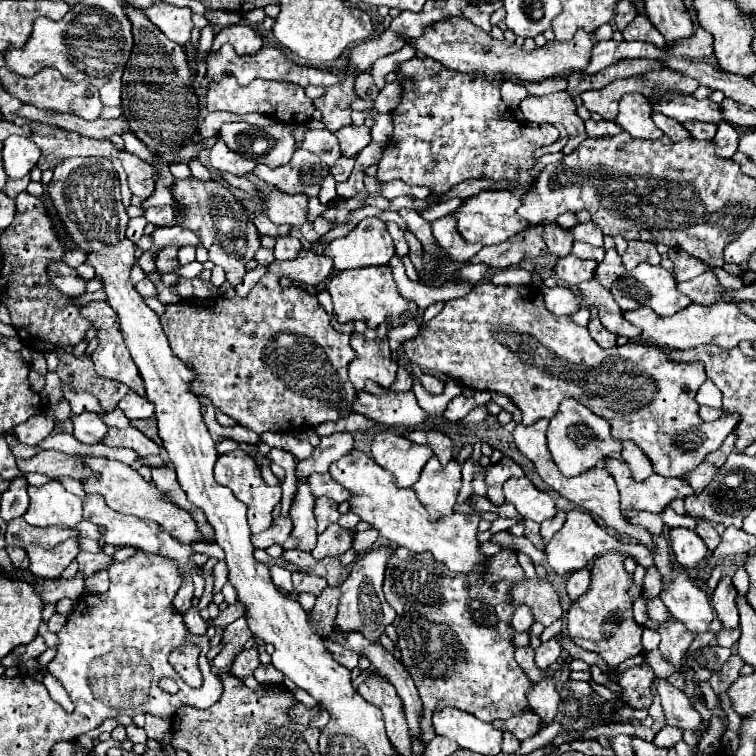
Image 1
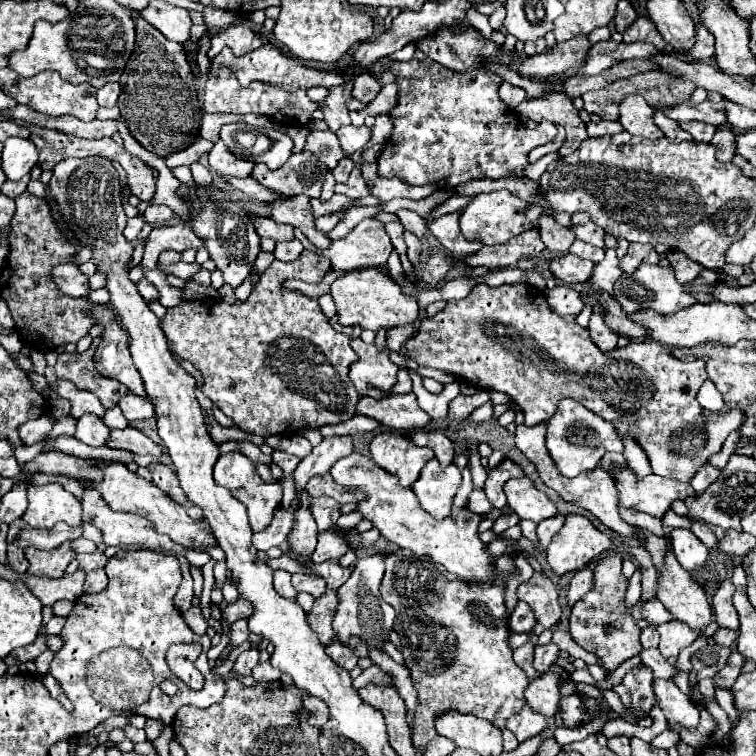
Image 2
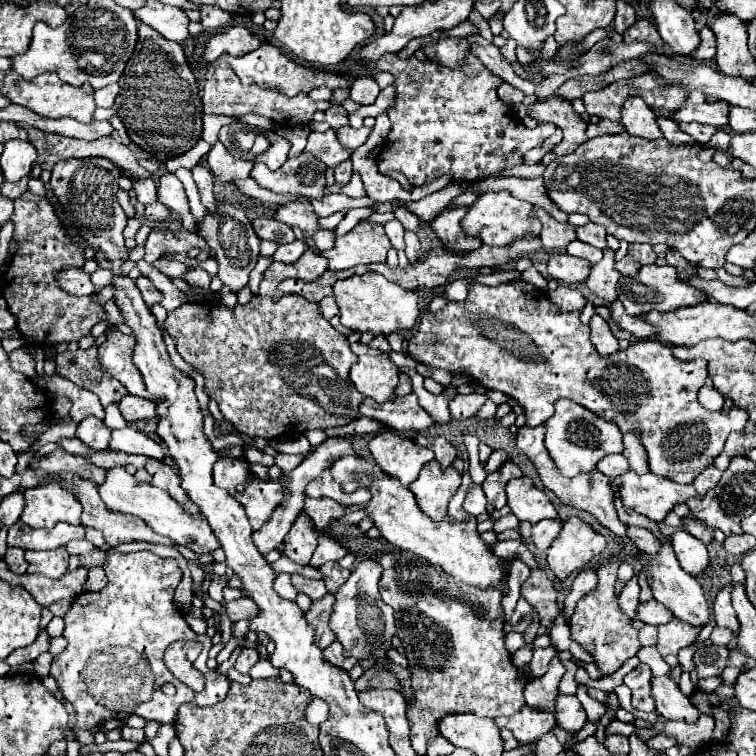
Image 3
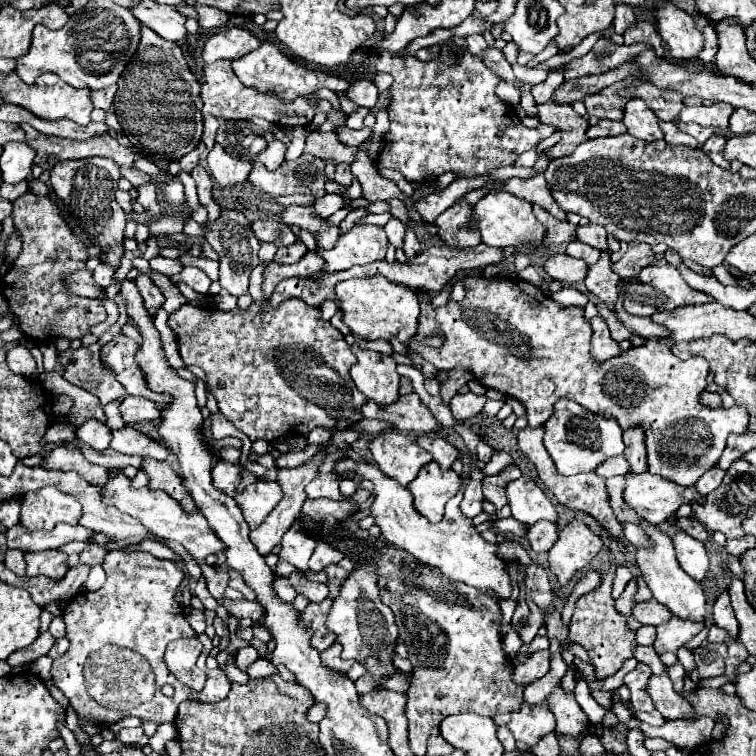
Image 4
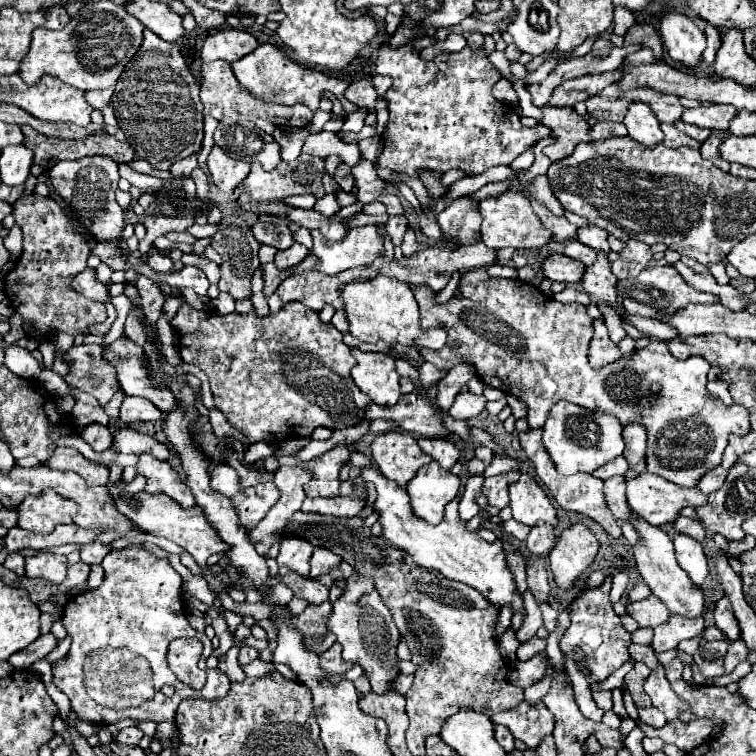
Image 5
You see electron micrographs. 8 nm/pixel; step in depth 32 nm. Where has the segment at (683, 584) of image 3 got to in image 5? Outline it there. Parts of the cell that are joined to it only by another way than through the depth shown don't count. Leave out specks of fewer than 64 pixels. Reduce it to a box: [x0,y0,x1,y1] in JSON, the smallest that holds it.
[632,516,704,618]

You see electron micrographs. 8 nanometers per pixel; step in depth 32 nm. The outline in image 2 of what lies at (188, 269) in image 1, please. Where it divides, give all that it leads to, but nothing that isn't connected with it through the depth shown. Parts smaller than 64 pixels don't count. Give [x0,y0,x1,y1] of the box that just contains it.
[166,262,200,280]

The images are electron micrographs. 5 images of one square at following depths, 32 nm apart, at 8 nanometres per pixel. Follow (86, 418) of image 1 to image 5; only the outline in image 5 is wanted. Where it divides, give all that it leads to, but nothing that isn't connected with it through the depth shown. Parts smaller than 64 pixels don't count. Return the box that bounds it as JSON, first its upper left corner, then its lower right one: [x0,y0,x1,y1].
[80,422,112,452]

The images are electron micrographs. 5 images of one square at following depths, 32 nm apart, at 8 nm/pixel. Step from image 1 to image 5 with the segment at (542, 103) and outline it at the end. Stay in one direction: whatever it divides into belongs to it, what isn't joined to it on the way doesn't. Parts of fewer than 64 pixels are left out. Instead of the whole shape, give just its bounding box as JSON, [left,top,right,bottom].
[542,106,590,160]

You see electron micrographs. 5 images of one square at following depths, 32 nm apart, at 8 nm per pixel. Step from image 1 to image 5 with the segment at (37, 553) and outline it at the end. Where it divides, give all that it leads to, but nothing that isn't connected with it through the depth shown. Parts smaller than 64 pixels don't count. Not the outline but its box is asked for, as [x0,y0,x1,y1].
[26,552,66,584]

